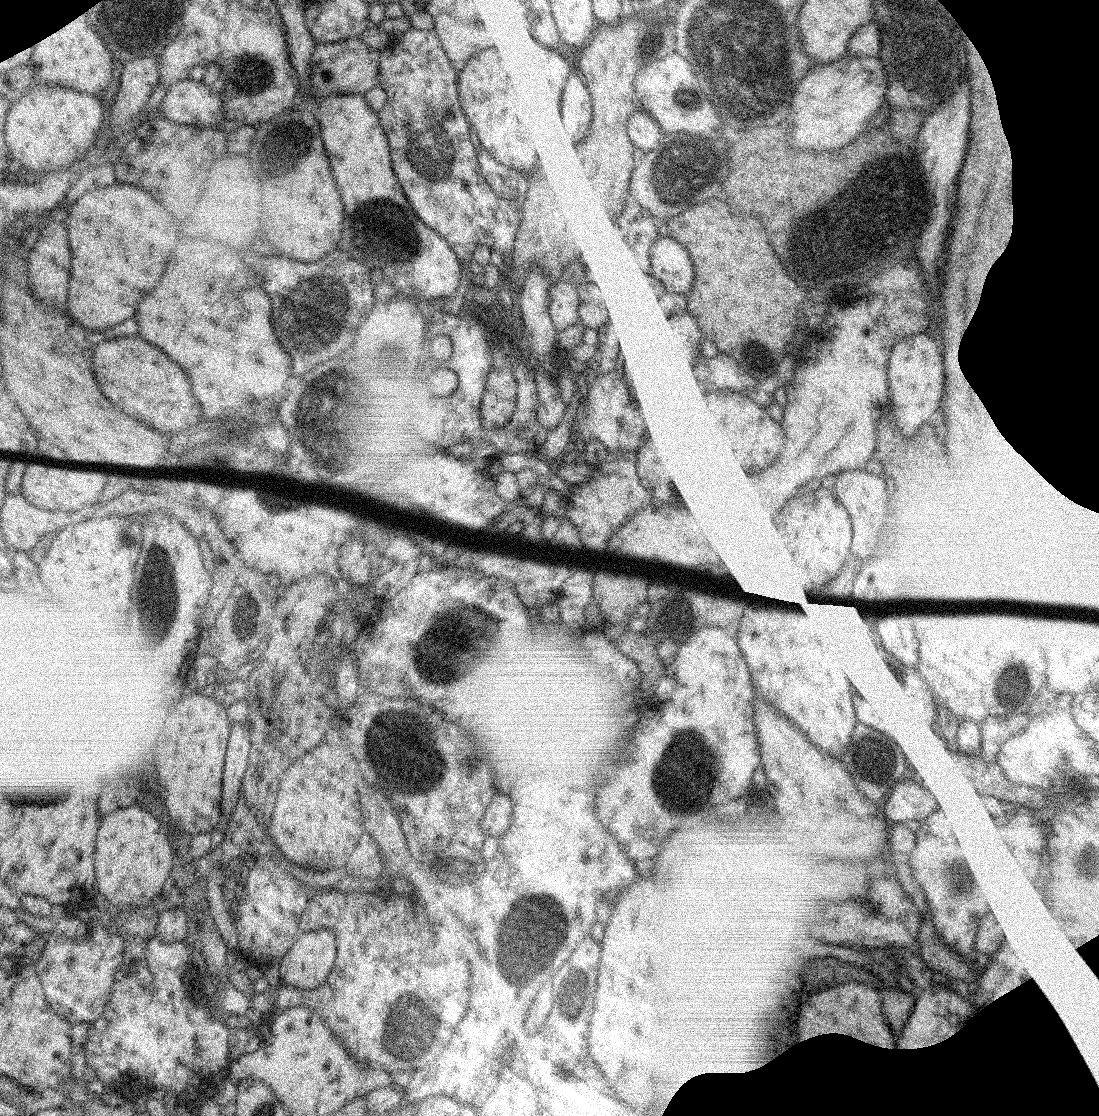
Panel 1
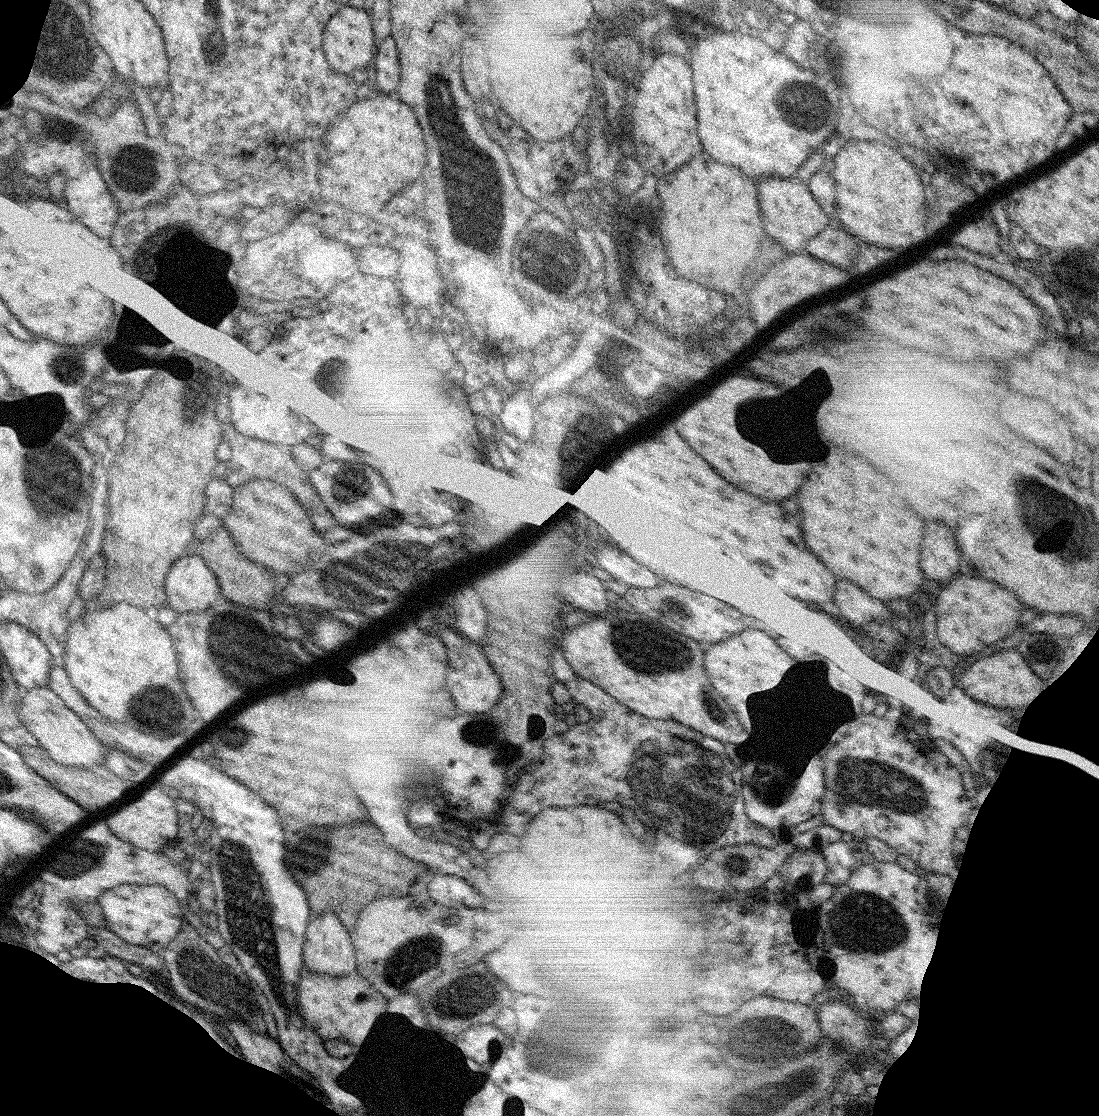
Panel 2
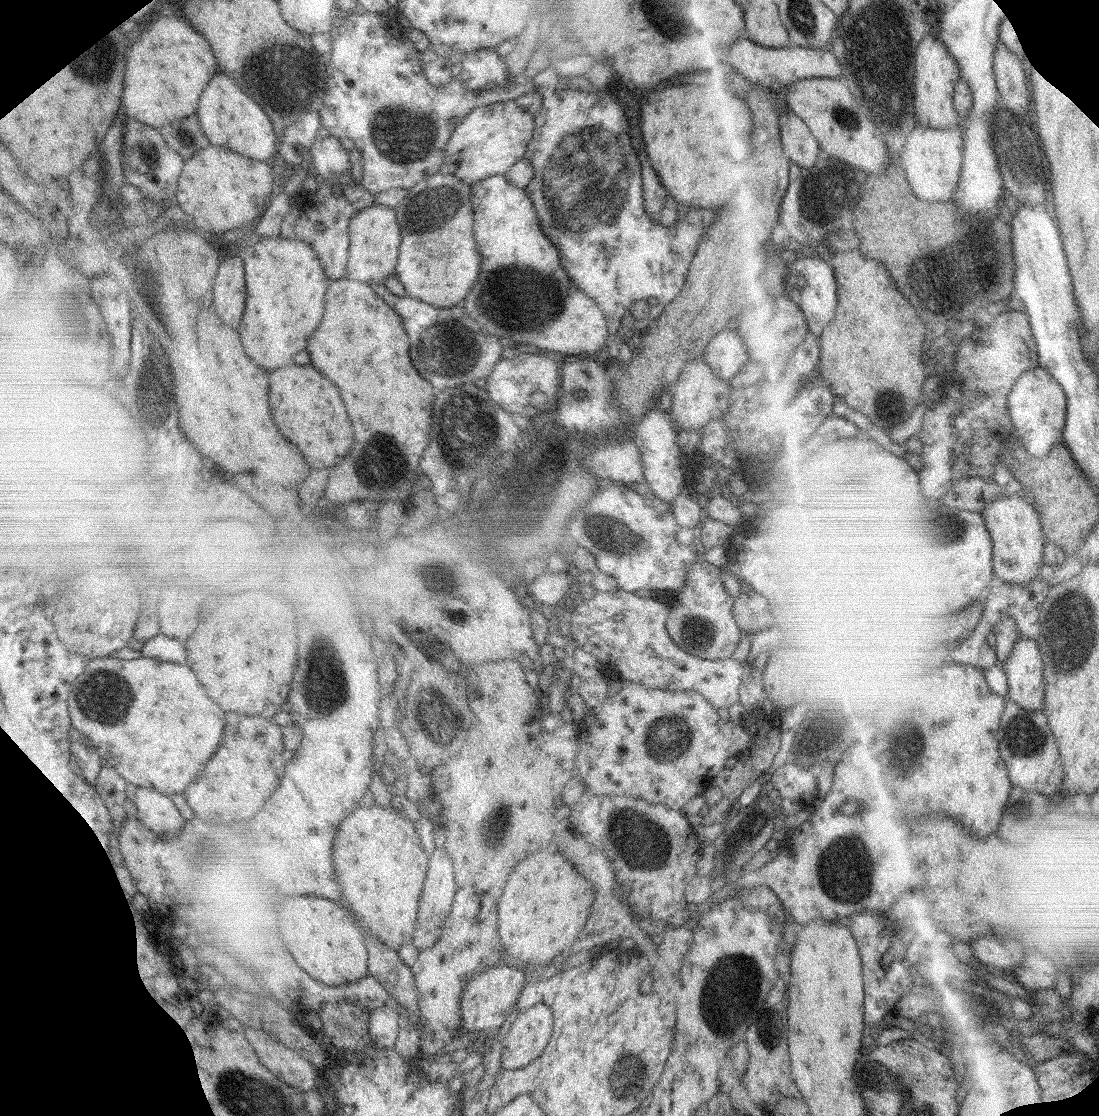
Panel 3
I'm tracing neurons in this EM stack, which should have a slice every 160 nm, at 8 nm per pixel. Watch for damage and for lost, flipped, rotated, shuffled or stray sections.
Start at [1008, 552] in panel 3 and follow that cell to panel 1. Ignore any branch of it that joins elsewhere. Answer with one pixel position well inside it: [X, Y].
[868, 501]

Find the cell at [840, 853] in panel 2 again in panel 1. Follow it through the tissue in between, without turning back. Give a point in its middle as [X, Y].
[333, 15]

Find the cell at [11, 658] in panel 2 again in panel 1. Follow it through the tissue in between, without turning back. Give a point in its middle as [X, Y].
[895, 626]

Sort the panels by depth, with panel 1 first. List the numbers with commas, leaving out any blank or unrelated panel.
1, 3, 2

